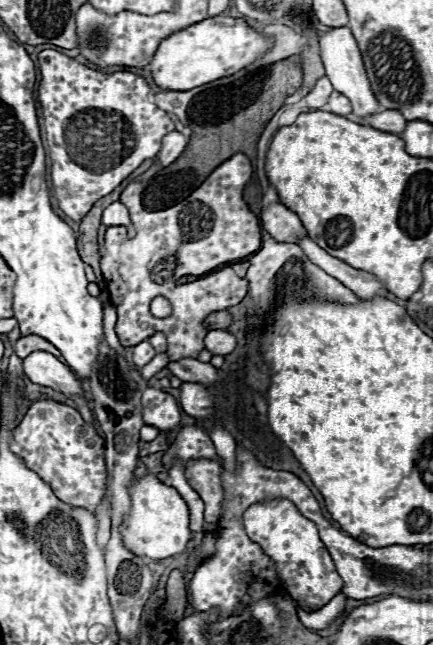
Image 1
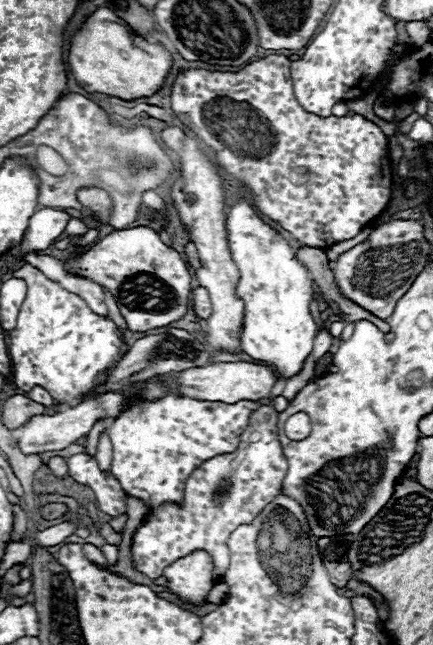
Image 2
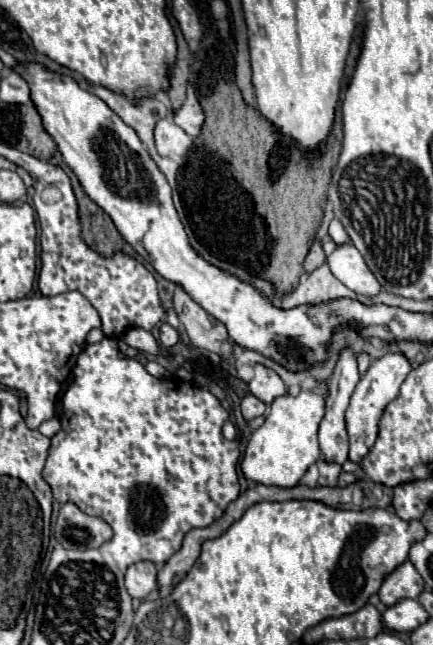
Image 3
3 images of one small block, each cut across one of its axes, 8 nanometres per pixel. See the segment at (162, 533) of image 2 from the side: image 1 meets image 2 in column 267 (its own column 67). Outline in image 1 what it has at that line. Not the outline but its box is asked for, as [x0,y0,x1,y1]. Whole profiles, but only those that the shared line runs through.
[10,402,106,512]

